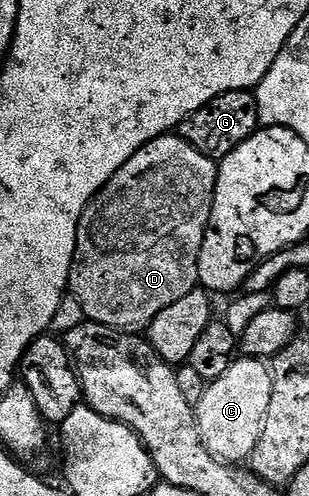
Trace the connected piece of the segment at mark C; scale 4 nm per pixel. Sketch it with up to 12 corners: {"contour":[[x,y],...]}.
{"contour":[[237,357],[194,408],[208,453],[251,459],[272,371]]}

